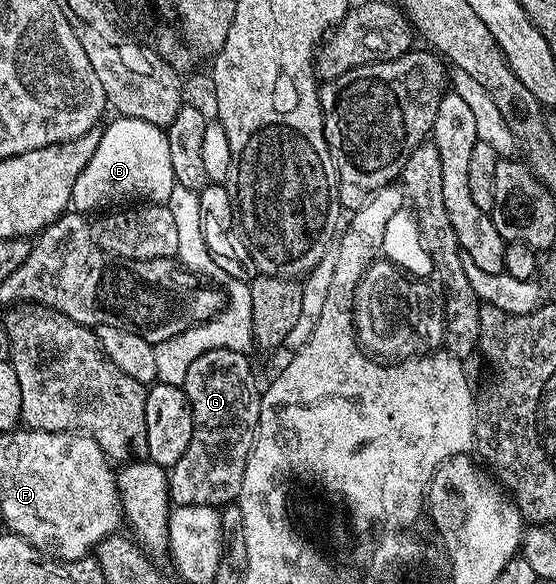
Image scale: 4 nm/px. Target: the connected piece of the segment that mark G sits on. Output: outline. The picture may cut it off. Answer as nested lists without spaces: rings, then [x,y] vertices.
[[[226,349],[204,351],[200,359],[188,367],[185,391],[192,403],[192,443],[188,443],[188,451],[176,459],[169,469],[170,500],[174,505],[213,505],[223,507],[237,502],[238,492],[244,483],[244,467],[248,463],[248,455],[254,446],[254,435],[258,432],[260,419],[260,403],[262,389],[254,378],[254,369],[250,366],[251,358],[245,353]]]

